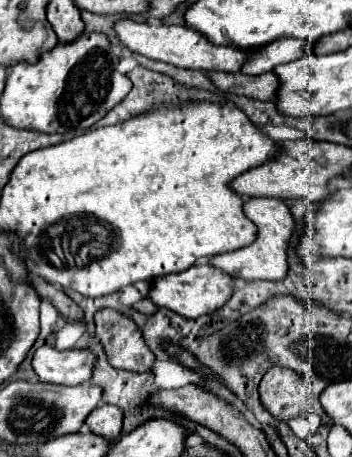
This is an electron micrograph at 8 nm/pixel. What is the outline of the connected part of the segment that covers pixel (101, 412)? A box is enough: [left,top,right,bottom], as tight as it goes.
[84,404,122,440]

